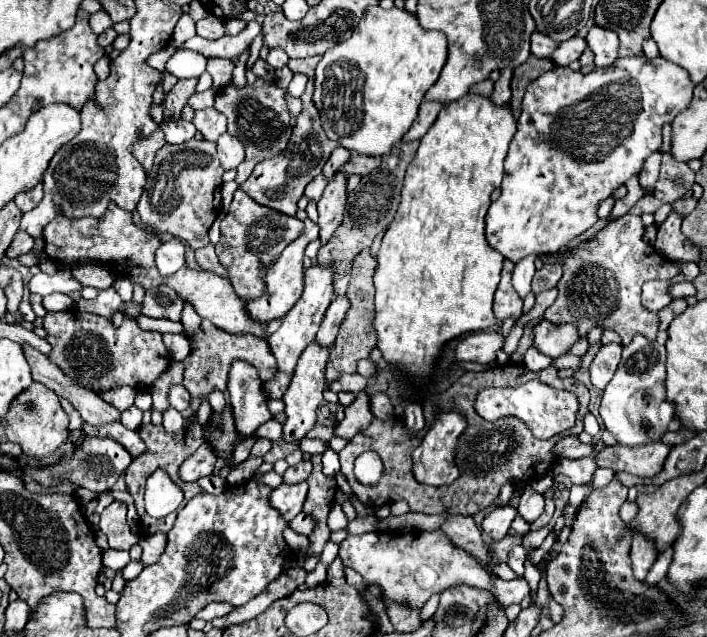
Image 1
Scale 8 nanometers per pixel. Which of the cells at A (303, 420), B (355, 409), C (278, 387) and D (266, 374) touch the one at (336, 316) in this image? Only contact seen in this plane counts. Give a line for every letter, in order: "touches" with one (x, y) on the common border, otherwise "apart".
A: touches (323, 344)
B: apart
C: touches (323, 317)
D: apart

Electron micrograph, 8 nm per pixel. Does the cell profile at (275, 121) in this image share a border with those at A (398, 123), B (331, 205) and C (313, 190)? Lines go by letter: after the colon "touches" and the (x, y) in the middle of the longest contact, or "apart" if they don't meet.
A: apart
B: apart
C: apart

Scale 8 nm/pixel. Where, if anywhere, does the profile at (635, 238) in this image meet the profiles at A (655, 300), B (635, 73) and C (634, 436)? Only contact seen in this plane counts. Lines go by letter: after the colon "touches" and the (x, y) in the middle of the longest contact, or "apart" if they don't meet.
A: touches (651, 280)
B: touches (550, 253)
C: touches (635, 336)

